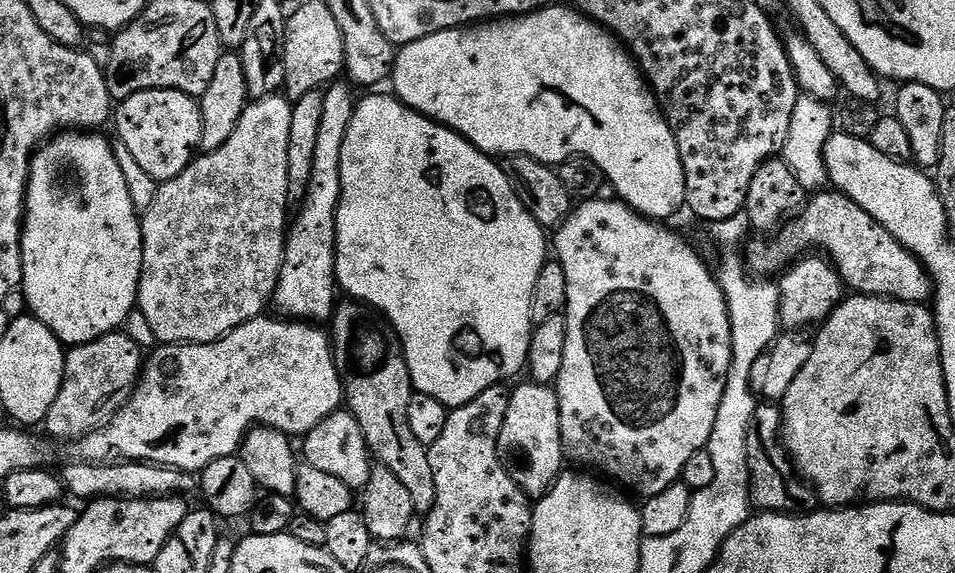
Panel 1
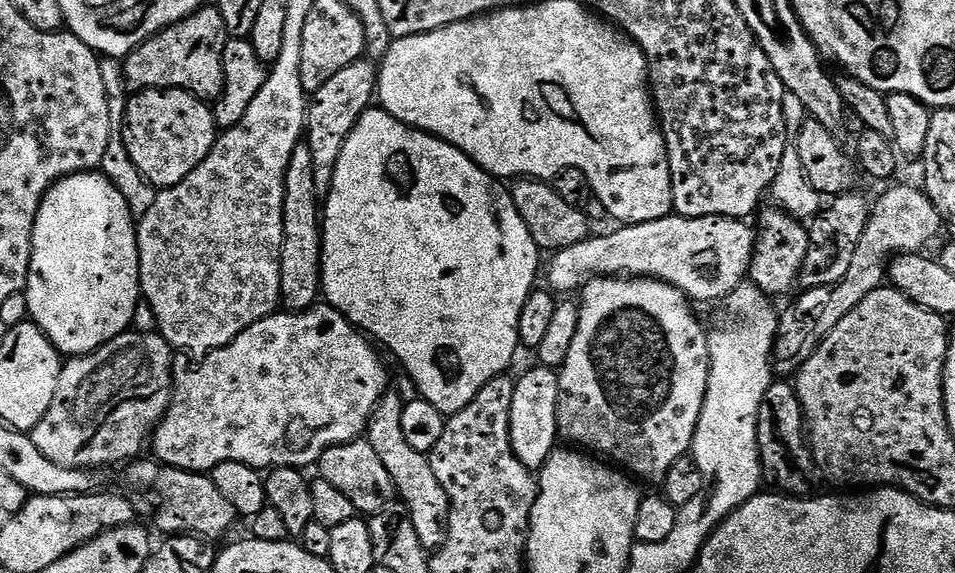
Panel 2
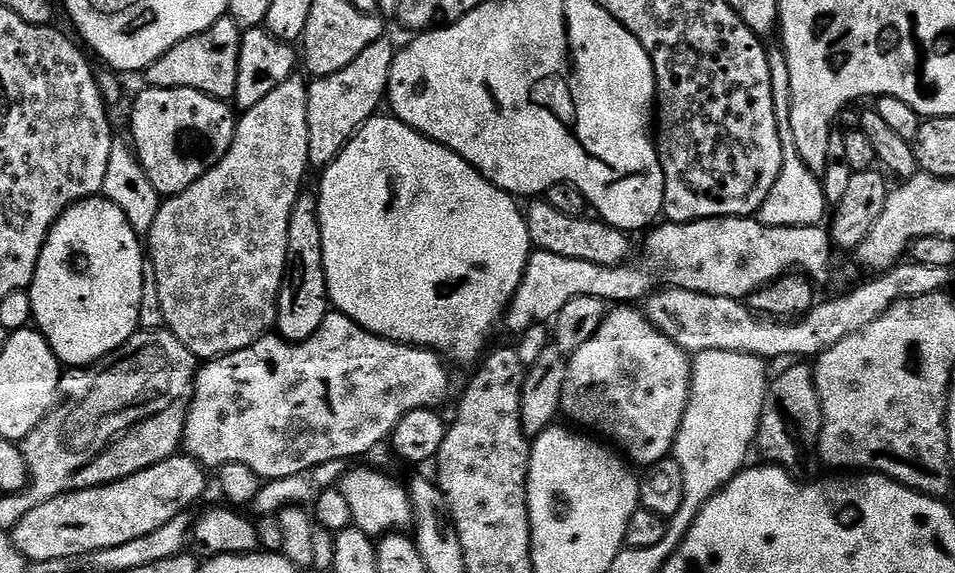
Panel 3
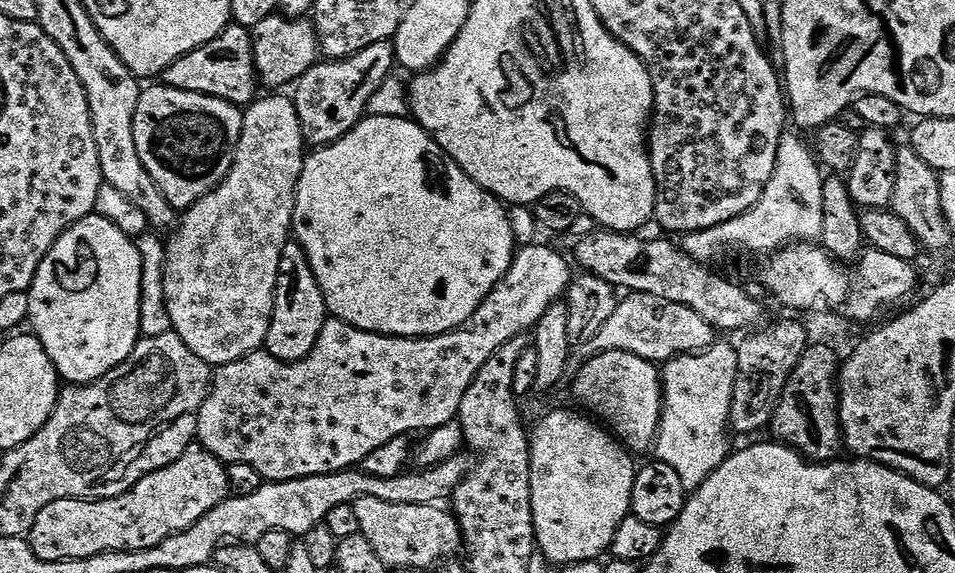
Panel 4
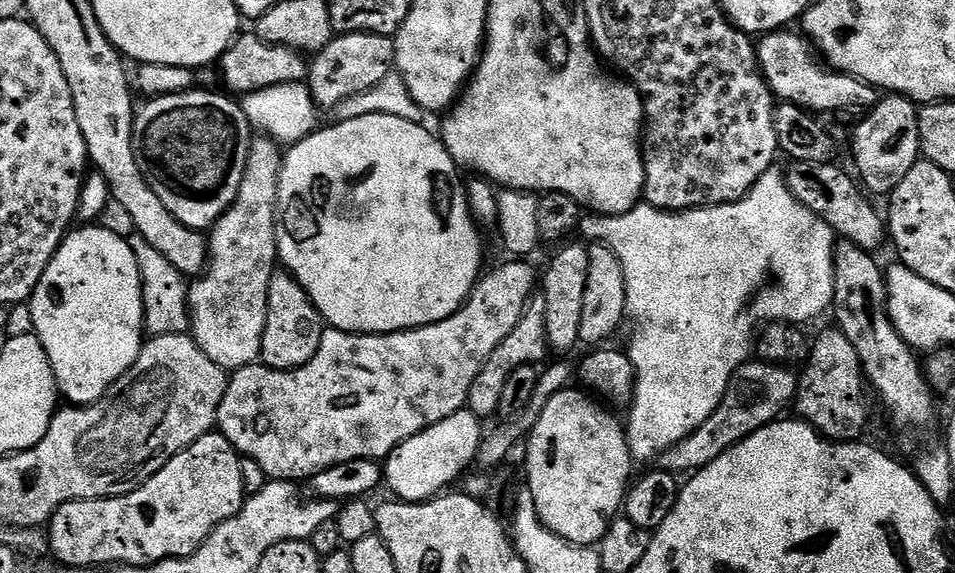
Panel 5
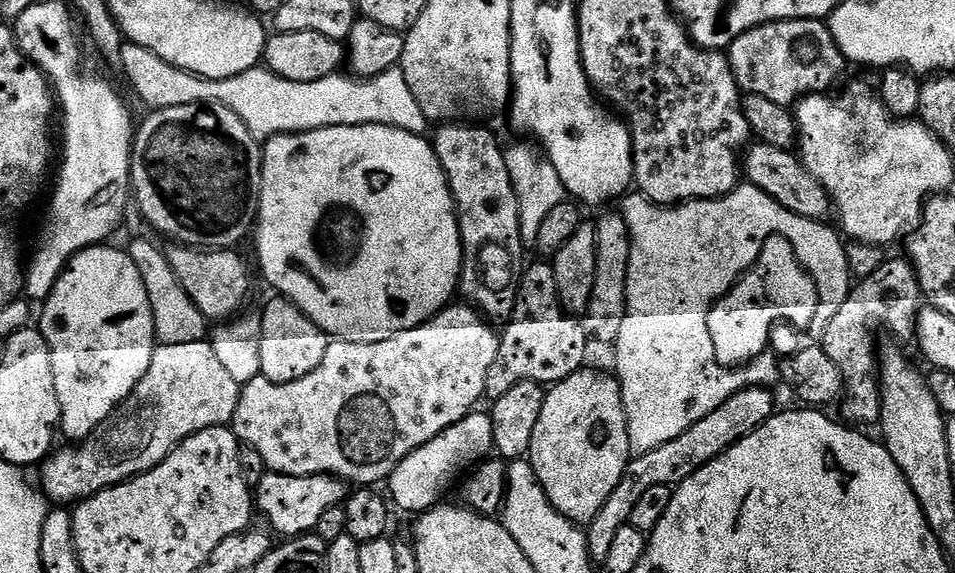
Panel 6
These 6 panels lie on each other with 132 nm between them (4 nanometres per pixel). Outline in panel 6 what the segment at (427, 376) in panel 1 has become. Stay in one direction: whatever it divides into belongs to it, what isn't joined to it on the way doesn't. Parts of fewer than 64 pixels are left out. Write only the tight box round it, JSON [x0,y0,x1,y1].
[254,124,464,344]

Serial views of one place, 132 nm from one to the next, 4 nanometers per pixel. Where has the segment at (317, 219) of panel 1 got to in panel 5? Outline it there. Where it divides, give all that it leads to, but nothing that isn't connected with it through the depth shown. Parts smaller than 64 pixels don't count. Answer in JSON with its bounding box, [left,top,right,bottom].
[308,32,396,110]

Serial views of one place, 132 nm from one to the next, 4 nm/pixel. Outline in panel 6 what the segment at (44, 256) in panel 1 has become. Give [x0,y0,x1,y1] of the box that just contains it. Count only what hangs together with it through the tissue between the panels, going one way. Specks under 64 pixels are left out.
[38,246,158,442]

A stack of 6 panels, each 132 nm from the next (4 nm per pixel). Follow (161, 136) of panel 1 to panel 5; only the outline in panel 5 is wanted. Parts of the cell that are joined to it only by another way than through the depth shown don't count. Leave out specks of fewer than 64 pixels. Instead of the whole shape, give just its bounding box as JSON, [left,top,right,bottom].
[132,92,254,232]

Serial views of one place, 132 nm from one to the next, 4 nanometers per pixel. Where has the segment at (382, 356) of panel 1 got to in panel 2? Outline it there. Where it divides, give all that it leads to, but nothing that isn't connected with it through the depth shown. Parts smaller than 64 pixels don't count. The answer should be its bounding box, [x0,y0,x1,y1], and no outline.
[366,390,450,550]

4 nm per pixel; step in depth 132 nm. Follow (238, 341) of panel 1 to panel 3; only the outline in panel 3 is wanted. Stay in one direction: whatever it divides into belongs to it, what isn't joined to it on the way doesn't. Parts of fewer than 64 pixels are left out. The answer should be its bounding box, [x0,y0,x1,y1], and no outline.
[182,310,452,481]

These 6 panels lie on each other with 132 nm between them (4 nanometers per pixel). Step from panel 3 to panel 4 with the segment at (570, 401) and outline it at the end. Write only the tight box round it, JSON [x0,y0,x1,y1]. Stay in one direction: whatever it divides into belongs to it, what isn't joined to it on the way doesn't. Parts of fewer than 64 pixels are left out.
[571,350,664,452]

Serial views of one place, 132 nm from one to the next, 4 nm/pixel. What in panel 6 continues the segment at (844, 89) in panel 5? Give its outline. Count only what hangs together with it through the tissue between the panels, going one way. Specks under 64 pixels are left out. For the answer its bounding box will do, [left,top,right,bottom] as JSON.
[726,20,846,109]

